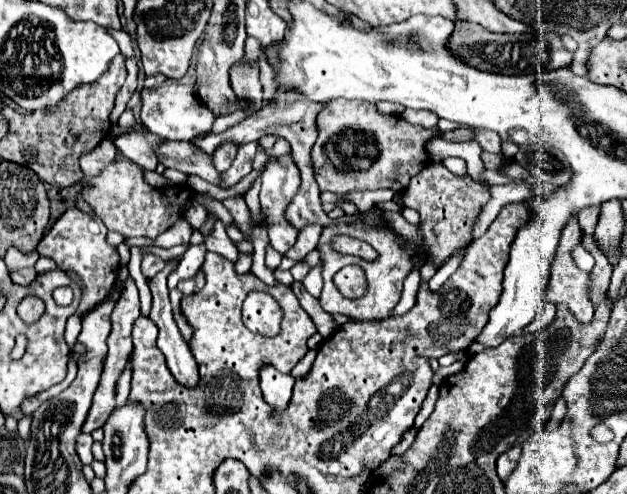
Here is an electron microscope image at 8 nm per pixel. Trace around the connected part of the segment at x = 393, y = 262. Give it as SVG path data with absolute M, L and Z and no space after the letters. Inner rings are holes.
M374 204L368 212L356 212L354 214L356 216L354 222L348 222L348 224L332 224L332 226L326 226L322 230L322 236L320 236L320 242L318 242L320 264L322 264L322 280L324 280L324 288L322 288L322 294L320 294L320 304L330 314L346 314L346 316L354 318L356 322L358 320L380 320L380 318L392 316L392 310L394 310L394 306L398 304L398 300L402 296L402 282L410 274L410 270L414 268L412 254L404 246L404 240L406 238L402 238L388 224L378 224L376 222L378 220L378 210L380 208ZM364 214L366 214L366 218L364 218ZM338 234L348 234L352 238L358 238L358 240L368 242L376 250L378 258L372 260L372 262L364 262L362 258L356 258L356 256L342 256L342 254L332 252L330 240L334 236L338 236ZM348 264L358 264L364 270L366 282L368 282L366 294L362 298L356 298L356 300L350 300L344 294L340 294L340 290L334 284L334 274L342 266L348 266Z

